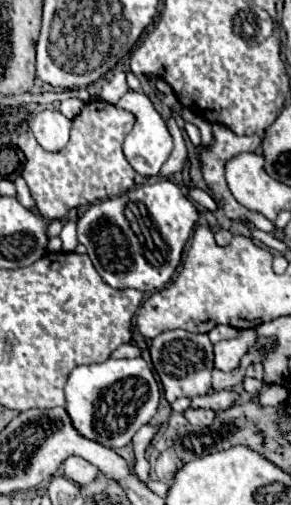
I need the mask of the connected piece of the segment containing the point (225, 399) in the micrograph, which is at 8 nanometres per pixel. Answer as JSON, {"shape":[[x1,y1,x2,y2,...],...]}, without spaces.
{"shape":[[225,389,225,391,219,391,219,393,207,393,203,397,193,397,191,407,223,411,223,409,229,409,237,401,237,397,239,397,239,393,235,393,231,389]]}

